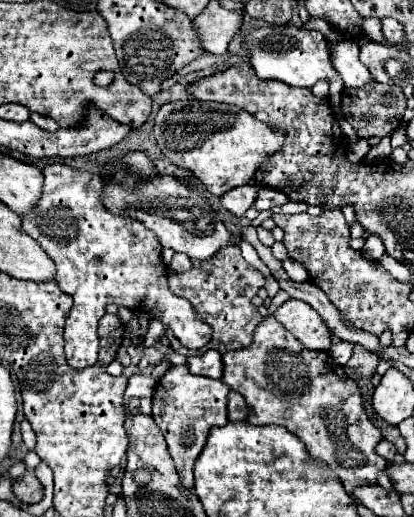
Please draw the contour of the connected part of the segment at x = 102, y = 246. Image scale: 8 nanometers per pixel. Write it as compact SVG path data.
M54 163L46 165L42 175L44 185L36 213L28 213L20 219L22 229L38 241L38 245L54 261L54 281L58 287L74 299L64 329L68 365L74 369L94 365L98 357L96 327L110 303L132 311L138 311L138 307L154 311L156 319L162 319L164 327L170 327L186 349L200 349L208 345L212 333L206 321L194 313L194 307L186 299L170 293L168 289L168 271L160 257L162 247L158 245L158 239L142 223L112 215L100 203L102 179L98 173Z

